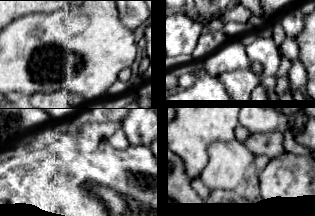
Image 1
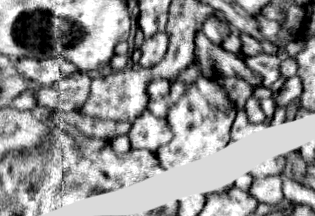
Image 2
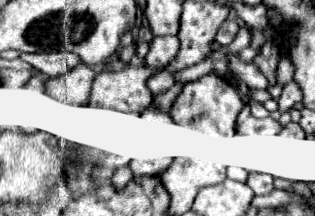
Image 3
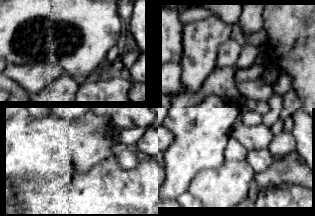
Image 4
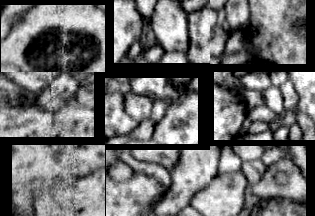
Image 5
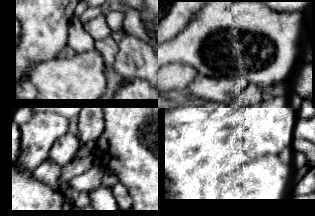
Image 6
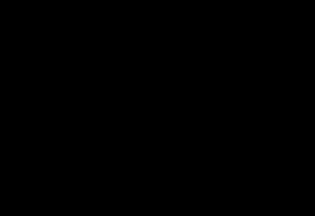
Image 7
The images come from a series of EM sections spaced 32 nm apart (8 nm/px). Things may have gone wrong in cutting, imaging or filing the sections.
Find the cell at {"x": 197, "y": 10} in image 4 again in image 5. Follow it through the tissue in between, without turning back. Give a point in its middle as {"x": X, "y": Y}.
{"x": 193, "y": 4}

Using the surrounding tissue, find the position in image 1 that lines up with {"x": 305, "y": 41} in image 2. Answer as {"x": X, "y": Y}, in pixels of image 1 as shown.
{"x": 299, "y": 17}

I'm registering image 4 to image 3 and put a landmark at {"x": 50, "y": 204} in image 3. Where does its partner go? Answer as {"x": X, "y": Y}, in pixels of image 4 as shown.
{"x": 60, "y": 172}

